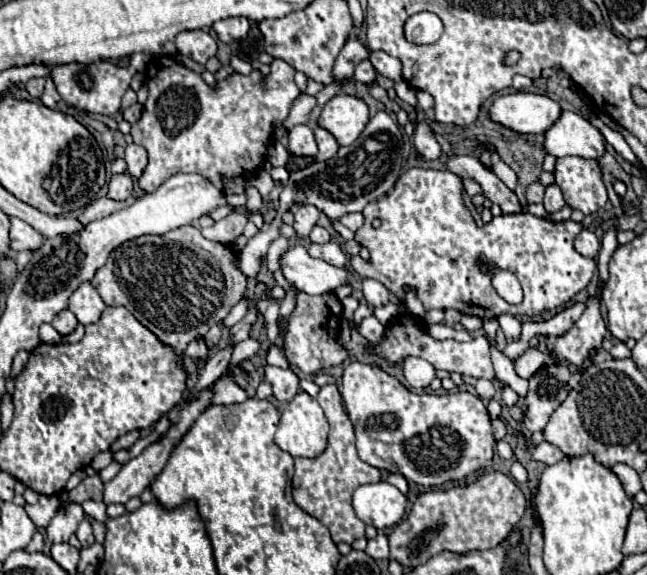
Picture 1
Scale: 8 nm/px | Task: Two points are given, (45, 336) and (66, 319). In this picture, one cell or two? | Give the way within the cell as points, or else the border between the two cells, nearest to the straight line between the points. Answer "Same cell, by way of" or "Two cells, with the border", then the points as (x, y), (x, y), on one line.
Two cells, with the border (51, 323), (53, 325), (53, 328), (55, 328), (55, 330), (57, 330), (57, 332), (59, 332), (59, 334), (61, 334), (61, 336), (63, 337)

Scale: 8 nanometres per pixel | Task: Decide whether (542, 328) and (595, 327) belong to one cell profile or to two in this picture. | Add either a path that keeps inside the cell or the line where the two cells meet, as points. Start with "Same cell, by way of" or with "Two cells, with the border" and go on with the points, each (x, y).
Two cells, with the border (548, 337), (565, 336), (587, 309), (586, 303)

